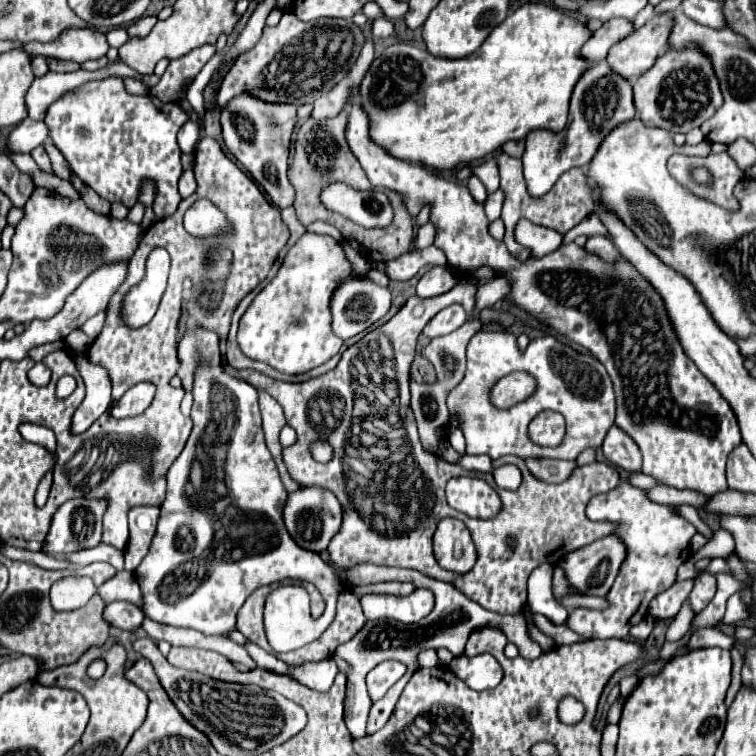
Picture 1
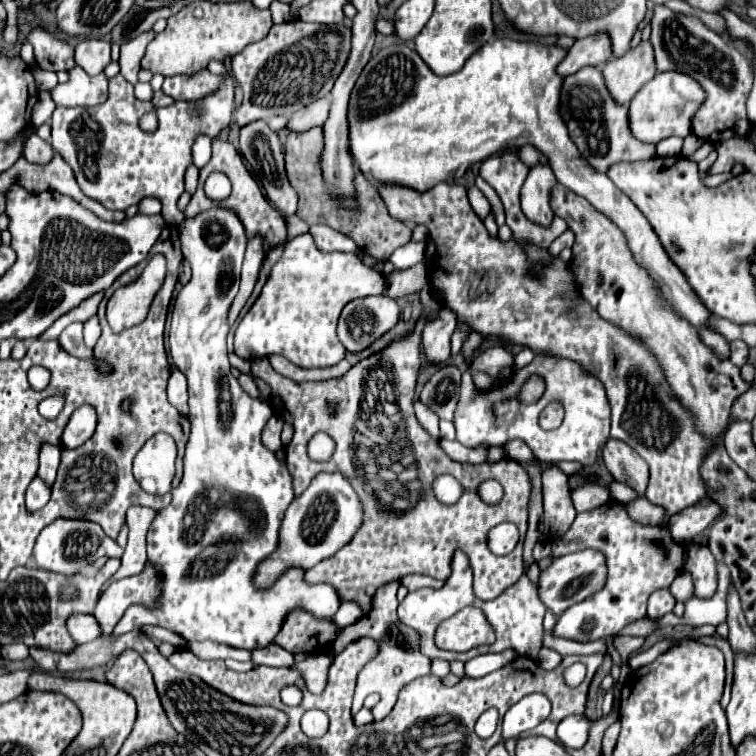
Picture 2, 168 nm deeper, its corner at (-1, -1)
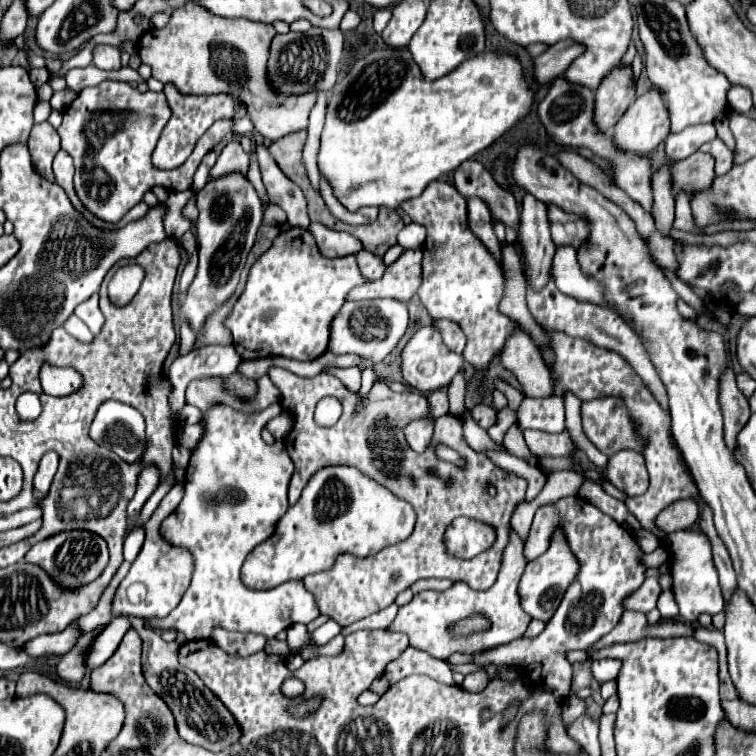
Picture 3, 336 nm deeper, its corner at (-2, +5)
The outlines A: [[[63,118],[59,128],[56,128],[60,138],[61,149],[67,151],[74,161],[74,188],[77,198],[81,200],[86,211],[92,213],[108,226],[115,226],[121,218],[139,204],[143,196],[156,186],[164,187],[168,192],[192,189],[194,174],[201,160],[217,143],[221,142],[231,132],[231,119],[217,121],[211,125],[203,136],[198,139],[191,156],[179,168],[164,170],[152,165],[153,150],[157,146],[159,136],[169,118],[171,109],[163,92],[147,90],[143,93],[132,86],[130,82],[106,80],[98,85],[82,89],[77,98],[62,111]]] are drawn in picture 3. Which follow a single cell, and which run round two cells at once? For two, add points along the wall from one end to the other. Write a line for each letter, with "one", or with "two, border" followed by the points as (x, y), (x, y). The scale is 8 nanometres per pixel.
A: one

